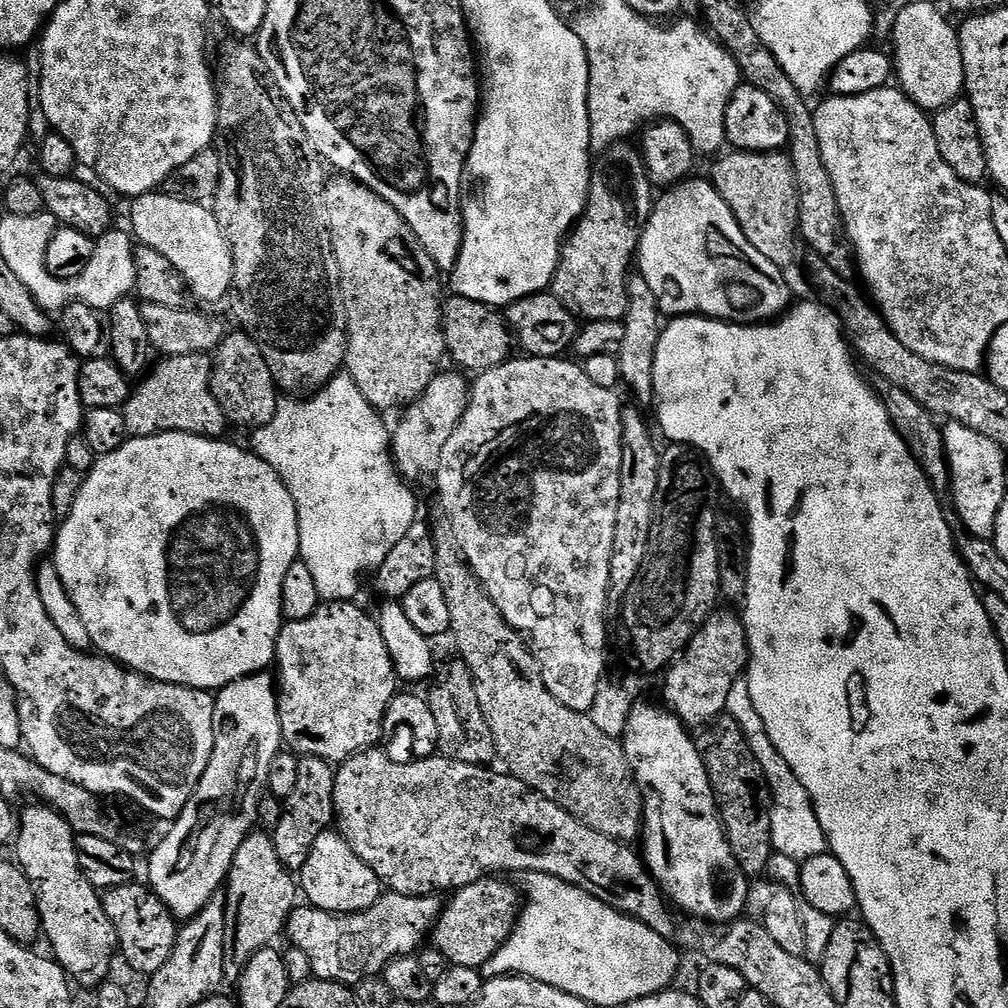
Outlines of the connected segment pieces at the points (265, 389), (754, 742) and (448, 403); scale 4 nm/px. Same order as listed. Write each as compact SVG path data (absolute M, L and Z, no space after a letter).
M243 330L229 331L212 356L212 393L229 425L255 430L274 418L278 389L262 350Z
M741 678L730 686L728 691L727 715L738 724L742 734L750 742L750 750L758 762L758 766L764 775L764 782L768 785L768 795L770 797L770 834L772 835L772 847L777 853L780 852L788 860L803 862L823 856L829 851L828 835L822 830L818 822L818 814L812 805L810 794L802 782L786 766L786 758L778 754L774 742L770 742L770 734L766 734L766 726L762 726L762 718L758 718L758 710L754 710L754 702L750 702L750 690L748 689L747 679Z
M441 371L426 386L426 390L413 404L403 409L400 425L394 428L390 436L392 463L396 471L405 481L420 480L423 476L431 477L435 473L438 462L442 458L442 450L446 442L450 442L450 434L462 422L462 414L466 414L469 381L459 371Z

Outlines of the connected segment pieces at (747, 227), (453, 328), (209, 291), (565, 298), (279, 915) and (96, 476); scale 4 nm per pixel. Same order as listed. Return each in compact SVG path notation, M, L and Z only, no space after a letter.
M739 150L729 151L729 156L721 155L715 161L710 179L716 187L718 194L730 206L738 226L742 226L742 234L746 234L746 242L758 250L758 254L770 258L774 266L781 270L788 270L792 259L796 256L796 244L798 245L798 190L796 179L792 169L792 160L783 151L779 152L742 152Z
M455 294L449 297L442 304L442 330L444 351L457 364L453 365L465 373L479 374L508 361L513 355L514 337L507 319L501 313L499 316L495 307L482 302L474 302Z
M156 192L135 197L132 204L132 228L140 244L150 246L170 258L184 276L184 283L200 300L220 300L232 290L232 255L230 246L216 221L211 207L179 200Z
M612 143L607 150L595 157L592 165L592 177L588 187L588 205L576 222L575 228L568 233L567 240L560 250L560 261L556 273L552 275L551 295L561 300L581 321L619 320L623 321L628 309L628 277L638 252L640 233L648 222L654 203L654 185L648 179L639 147Z
M266 832L250 834L238 848L228 872L226 889L224 892L225 904L227 906L226 937L223 947L223 972L225 979L232 984L237 983L250 958L259 949L269 947L279 933L287 927L288 917L298 902L298 884L293 873L278 858L278 852L273 844L271 835Z
M159 432L156 436L137 436L129 438L125 444L114 454L106 454L97 459L95 466L86 473L84 485L78 494L78 502L74 502L74 510L70 510L68 516L63 517L60 533L56 536L56 557L54 563L58 570L58 578L62 578L62 586L66 586L66 594L70 594L70 602L82 614L82 623L92 639L92 648L97 653L103 654L110 660L123 664L125 668L148 677L149 680L161 680L167 684L184 684L188 688L203 688L205 690L219 690L228 684L234 683L247 676L255 676L273 667L276 659L276 643L282 625L285 623L282 610L282 581L286 579L286 570L298 563L300 555L300 539L298 538L298 510L294 506L294 498L290 498L290 490L278 478L278 474L262 458L258 458L255 452L247 447L239 448L236 444L227 444L227 439L213 438L211 436L195 436L189 432Z

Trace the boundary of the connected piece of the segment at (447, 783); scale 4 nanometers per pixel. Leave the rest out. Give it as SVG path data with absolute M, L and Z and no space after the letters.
M380 751L359 752L358 755L352 756L339 765L336 774L336 785L334 786L334 820L337 825L340 823L338 831L350 846L350 850L354 850L354 854L358 854L358 858L362 858L362 862L366 862L366 866L370 866L370 870L374 870L374 874L380 879L381 885L387 891L406 894L407 896L434 896L437 894L451 894L457 888L470 886L470 882L486 880L495 877L497 874L508 874L504 872L550 874L554 878L562 878L562 882L570 882L570 886L578 886L578 890L586 890L586 894L598 898L606 906L613 908L615 912L647 924L648 928L654 930L663 940L675 941L677 939L677 913L670 907L668 897L656 885L655 878L649 874L641 853L637 849L636 852L632 849L635 847L610 838L606 834L598 834L598 830L590 830L590 826L578 822L578 818L574 818L569 812L562 810L562 806L558 806L554 802L550 802L550 798L538 794L530 786L526 786L526 782L509 776L507 771L491 772L493 770L491 767L471 764L470 762L458 762L443 754L412 758L409 759L409 764L399 764L398 761L391 760L386 753Z

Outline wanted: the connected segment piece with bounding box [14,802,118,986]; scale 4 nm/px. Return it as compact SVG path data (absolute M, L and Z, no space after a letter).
M32 802L32 805L19 813L18 827L15 829L16 844L15 863L30 878L30 886L34 886L36 909L40 911L40 927L43 935L48 935L48 944L52 947L51 955L57 964L68 973L73 981L80 984L99 986L109 979L108 971L112 968L112 952L117 951L118 941L114 922L106 918L106 910L101 893L82 874L82 866L78 866L78 850L76 849L76 833L72 827L58 814L54 808L43 802Z

